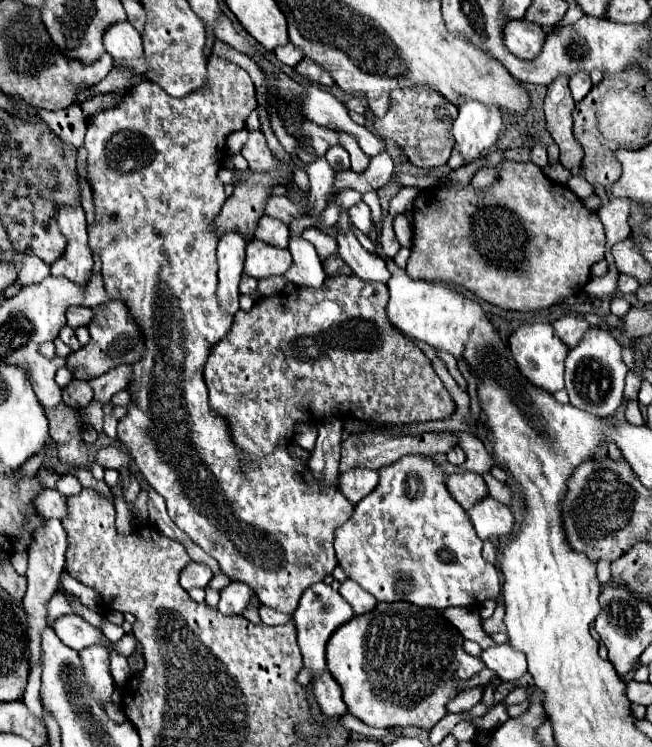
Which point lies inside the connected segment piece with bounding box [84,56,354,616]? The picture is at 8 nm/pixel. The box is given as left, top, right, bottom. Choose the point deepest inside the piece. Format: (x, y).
(152, 160)

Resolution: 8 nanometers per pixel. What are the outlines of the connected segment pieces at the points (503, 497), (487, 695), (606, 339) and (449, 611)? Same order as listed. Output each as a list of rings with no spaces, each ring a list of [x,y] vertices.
[[[484,474],[484,480],[486,480],[486,484],[488,484],[488,490],[490,490],[490,496],[492,496],[492,498],[500,500],[500,502],[506,504],[506,506],[512,504],[512,490],[510,490],[506,484],[502,484],[500,480],[496,480],[496,478],[490,476],[490,474]]]
[[[494,678],[490,684],[486,684],[486,686],[484,686],[482,704],[484,704],[488,710],[494,706],[494,690],[496,690],[496,686],[498,686],[498,684],[500,684],[500,680],[496,680],[496,678]]]
[[[604,326],[590,328],[584,338],[568,352],[566,356],[566,392],[570,396],[570,404],[606,418],[616,412],[620,402],[624,400],[624,376],[628,368],[622,360],[622,344],[616,340],[614,332]]]
[[[446,608],[446,610],[442,610],[442,616],[446,620],[450,620],[450,624],[456,626],[466,640],[478,642],[482,650],[494,646],[490,636],[486,632],[482,632],[482,624],[480,624],[482,618],[476,608]]]

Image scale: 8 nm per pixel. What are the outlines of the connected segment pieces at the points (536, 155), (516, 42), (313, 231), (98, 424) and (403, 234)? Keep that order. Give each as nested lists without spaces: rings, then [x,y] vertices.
[[[540,144],[532,146],[532,150],[530,150],[530,160],[532,160],[534,164],[538,164],[540,168],[544,168],[544,166],[548,164],[548,156],[546,156],[546,148],[544,148],[544,146],[540,146]]]
[[[510,20],[504,28],[506,48],[520,60],[534,60],[546,42],[546,32],[526,20]]]
[[[314,226],[306,228],[306,230],[302,232],[302,236],[304,236],[308,242],[312,242],[312,244],[314,244],[314,248],[316,248],[316,252],[318,252],[320,260],[326,260],[328,256],[332,256],[332,254],[336,254],[336,252],[338,252],[336,240],[334,240],[332,236],[328,236],[328,234],[324,234],[322,230],[314,228]]]
[[[90,402],[86,408],[80,410],[82,420],[92,426],[96,432],[102,432],[102,406],[98,406],[96,402]]]
[[[404,214],[394,216],[394,232],[396,232],[396,240],[408,248],[410,246],[410,226]]]

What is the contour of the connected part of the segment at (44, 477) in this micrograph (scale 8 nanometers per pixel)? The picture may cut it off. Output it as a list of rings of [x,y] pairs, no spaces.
[[[40,468],[36,476],[38,476],[38,480],[40,480],[44,486],[48,486],[48,488],[56,488],[56,482],[62,478],[60,474],[56,474],[54,470],[48,470],[48,468]]]

